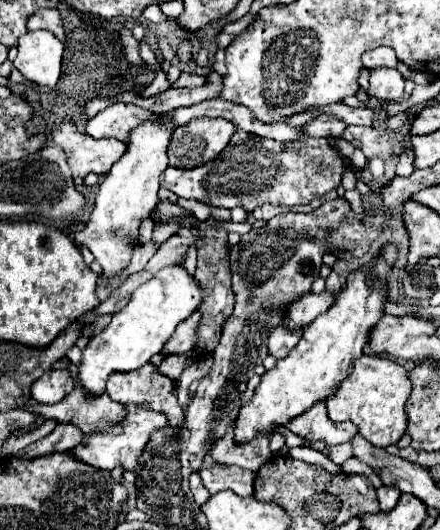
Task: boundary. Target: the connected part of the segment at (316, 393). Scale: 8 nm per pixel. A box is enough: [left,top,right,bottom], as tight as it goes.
[233,244,397,444]

